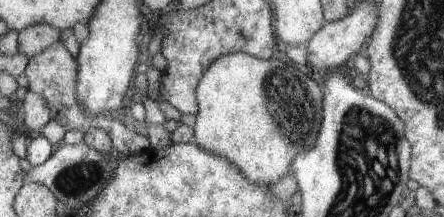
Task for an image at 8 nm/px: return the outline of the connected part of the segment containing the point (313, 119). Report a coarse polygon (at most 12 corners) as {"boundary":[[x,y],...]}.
{"boundary":[[230,52],[194,88],[193,143],[274,185],[314,146],[321,87]]}

